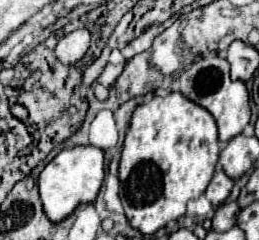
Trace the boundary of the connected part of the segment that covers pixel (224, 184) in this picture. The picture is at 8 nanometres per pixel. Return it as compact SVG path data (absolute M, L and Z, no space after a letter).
M217 168L211 184L209 184L207 190L205 190L205 196L207 196L207 200L217 208L219 204L223 204L223 202L227 200L231 188L233 188L233 180L231 180L221 168Z

